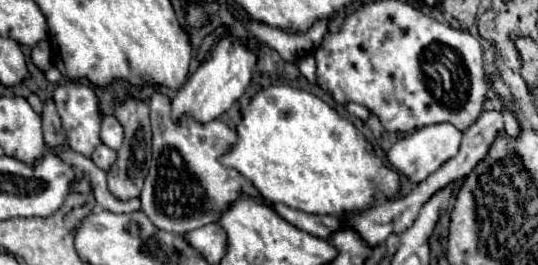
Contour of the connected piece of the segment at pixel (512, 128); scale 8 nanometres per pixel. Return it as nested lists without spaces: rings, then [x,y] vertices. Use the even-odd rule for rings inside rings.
[[[503,110],[503,116],[505,116],[505,132],[507,132],[511,138],[519,138],[521,126],[519,126],[519,122],[515,120],[513,112],[511,112],[511,110]]]

